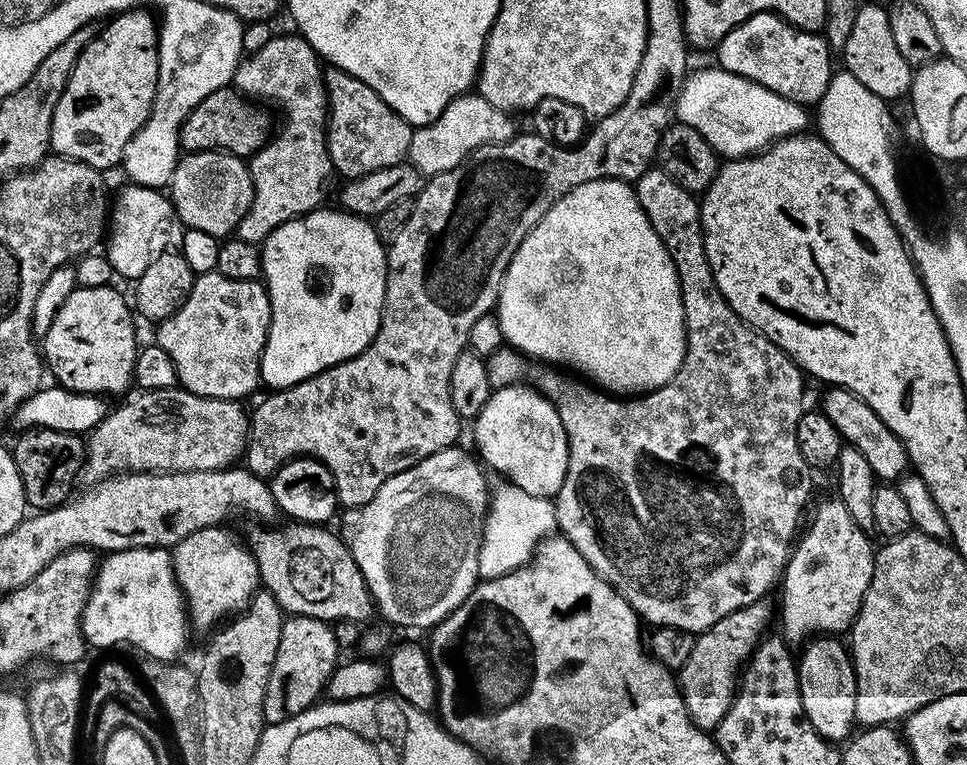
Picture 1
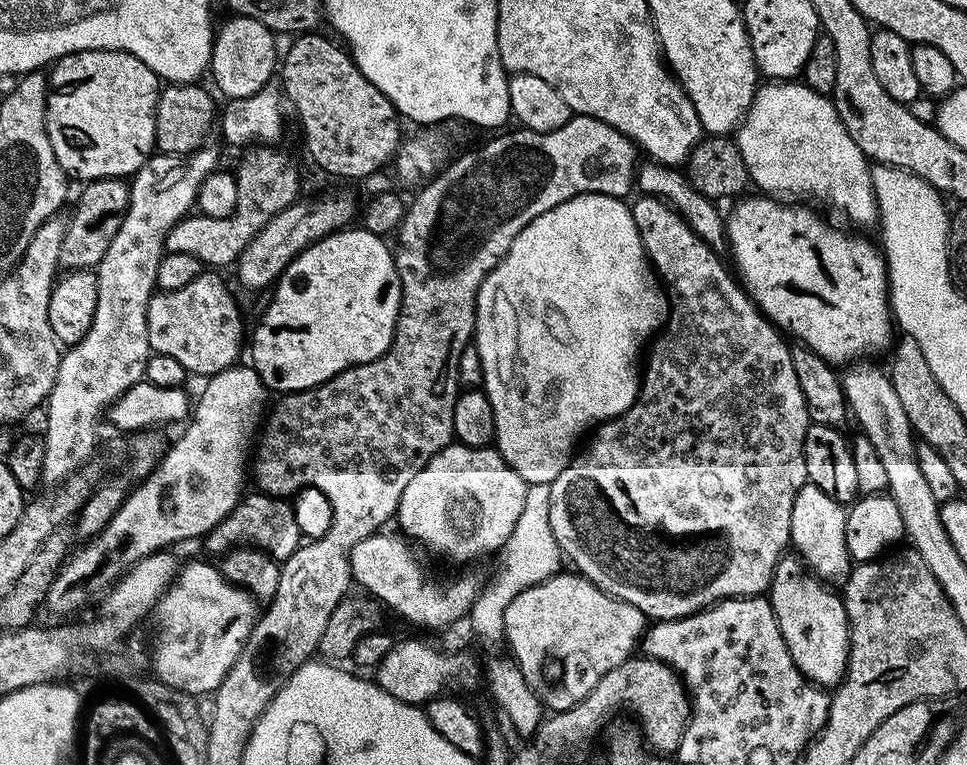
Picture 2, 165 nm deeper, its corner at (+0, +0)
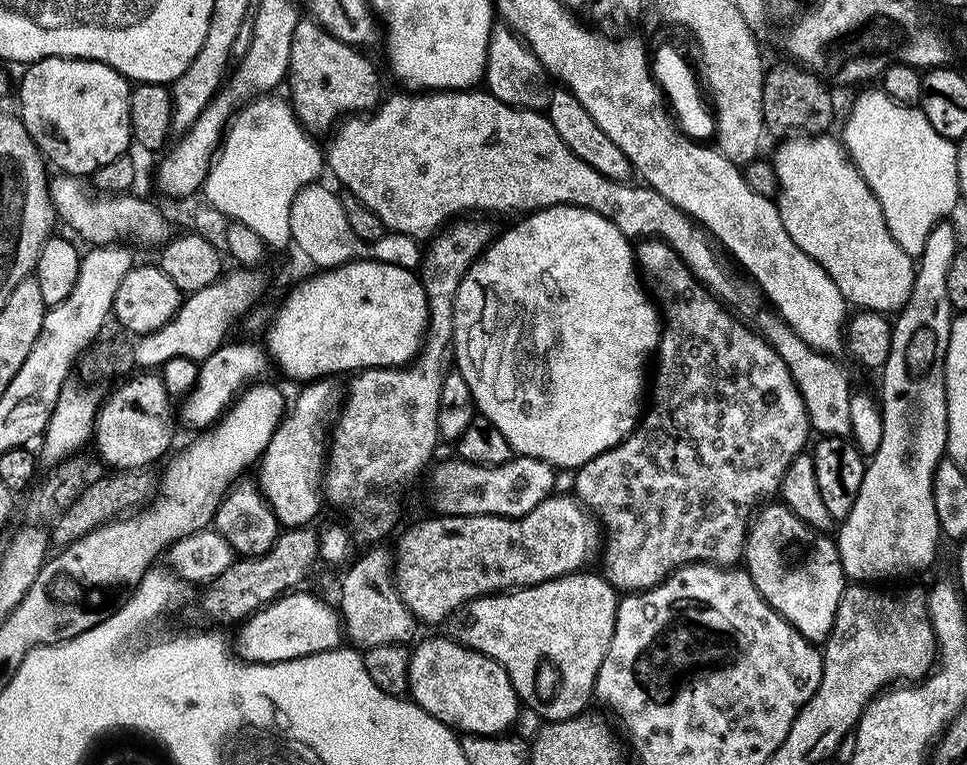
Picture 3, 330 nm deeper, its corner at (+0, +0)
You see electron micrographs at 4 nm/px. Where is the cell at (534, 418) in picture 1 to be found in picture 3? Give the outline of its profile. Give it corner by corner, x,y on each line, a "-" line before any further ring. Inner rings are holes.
556,204
552,208
542,208
539,212
529,212
517,220
520,221
513,228
506,229
501,236
499,233
484,249
483,254
470,266
470,270
458,286
454,298
452,335
454,368
462,374
462,378
466,378
466,386
470,386
470,394
476,403
477,413
486,417
500,431
502,438
510,442
515,455
538,458
557,470
575,470
590,462
590,458
598,458
598,454
621,444
636,427
642,415
640,395
643,392
645,395
646,392
644,367
647,364
649,367
656,349
660,347
662,316
653,297
642,283
629,237
624,236
622,230
614,226
614,222
602,218
602,214
569,204

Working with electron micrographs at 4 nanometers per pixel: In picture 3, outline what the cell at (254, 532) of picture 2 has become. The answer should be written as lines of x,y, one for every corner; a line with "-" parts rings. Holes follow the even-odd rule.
321,378
303,385
304,388
296,396
296,401
291,401
286,415
276,427
275,434
270,438
264,455
258,461
260,476
258,483
260,493
268,499
268,505
274,510
278,522
285,528
303,528
311,525
312,519
320,512
320,500
322,504
322,481
326,467
326,424
324,420
331,421
338,405
342,400
342,392
332,385
333,381
328,378

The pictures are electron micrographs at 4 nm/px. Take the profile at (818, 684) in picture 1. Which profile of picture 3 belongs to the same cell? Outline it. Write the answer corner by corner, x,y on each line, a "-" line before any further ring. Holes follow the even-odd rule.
768,502
753,515
748,525
748,540
744,544
743,563
746,571
758,586
758,590
770,607
810,641
823,642
828,639
838,614
838,602
846,587
846,577
840,565
836,540
827,531
812,528
798,514
794,514
782,502

